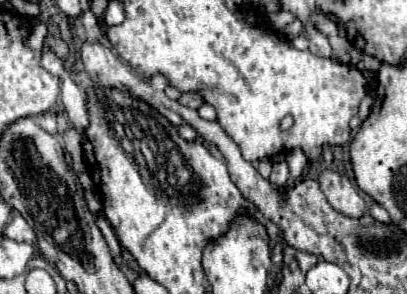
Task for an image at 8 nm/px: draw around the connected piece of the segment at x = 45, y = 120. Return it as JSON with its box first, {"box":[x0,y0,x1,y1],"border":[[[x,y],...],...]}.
{"box":[38,111,58,135],"border":[[[52,111],[42,113],[42,115],[38,117],[38,123],[40,123],[40,127],[42,127],[42,129],[46,129],[48,133],[52,133],[52,135],[56,135],[56,133],[58,133],[58,131],[56,131],[56,117],[54,117],[54,113],[52,113]]]}

